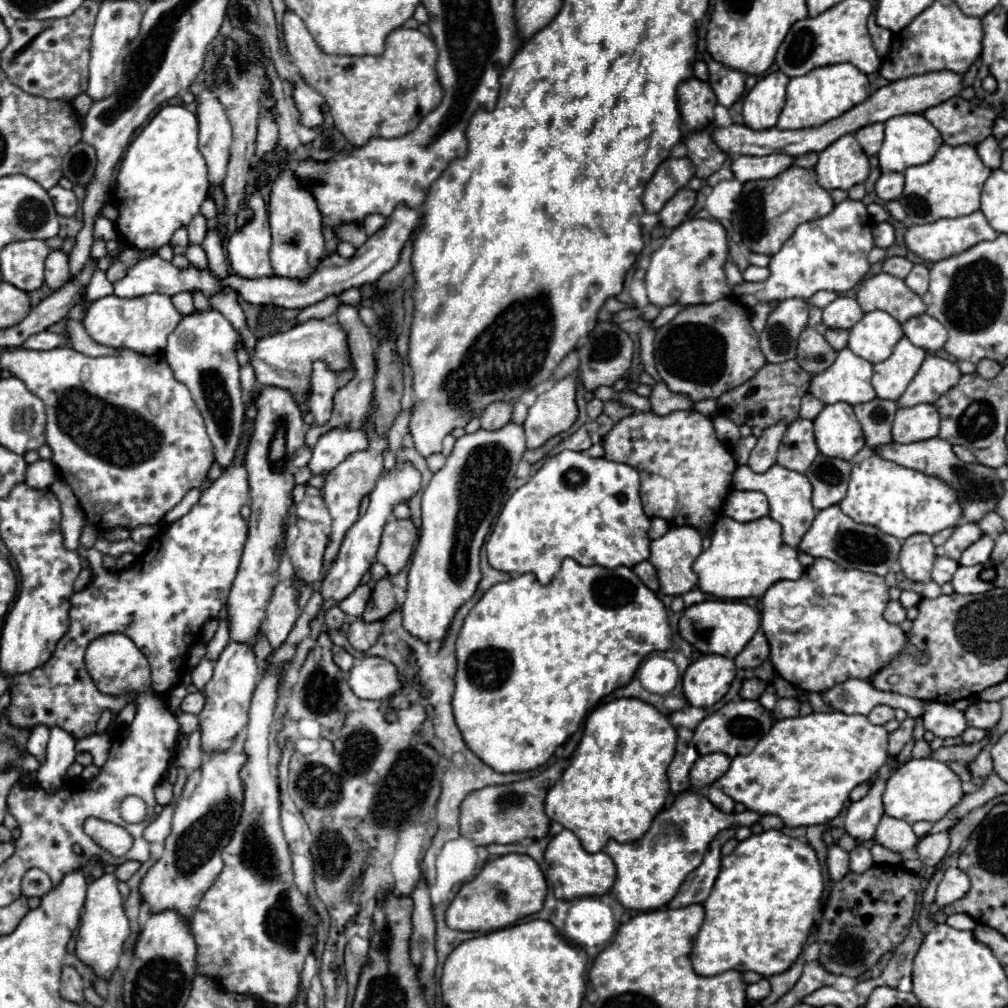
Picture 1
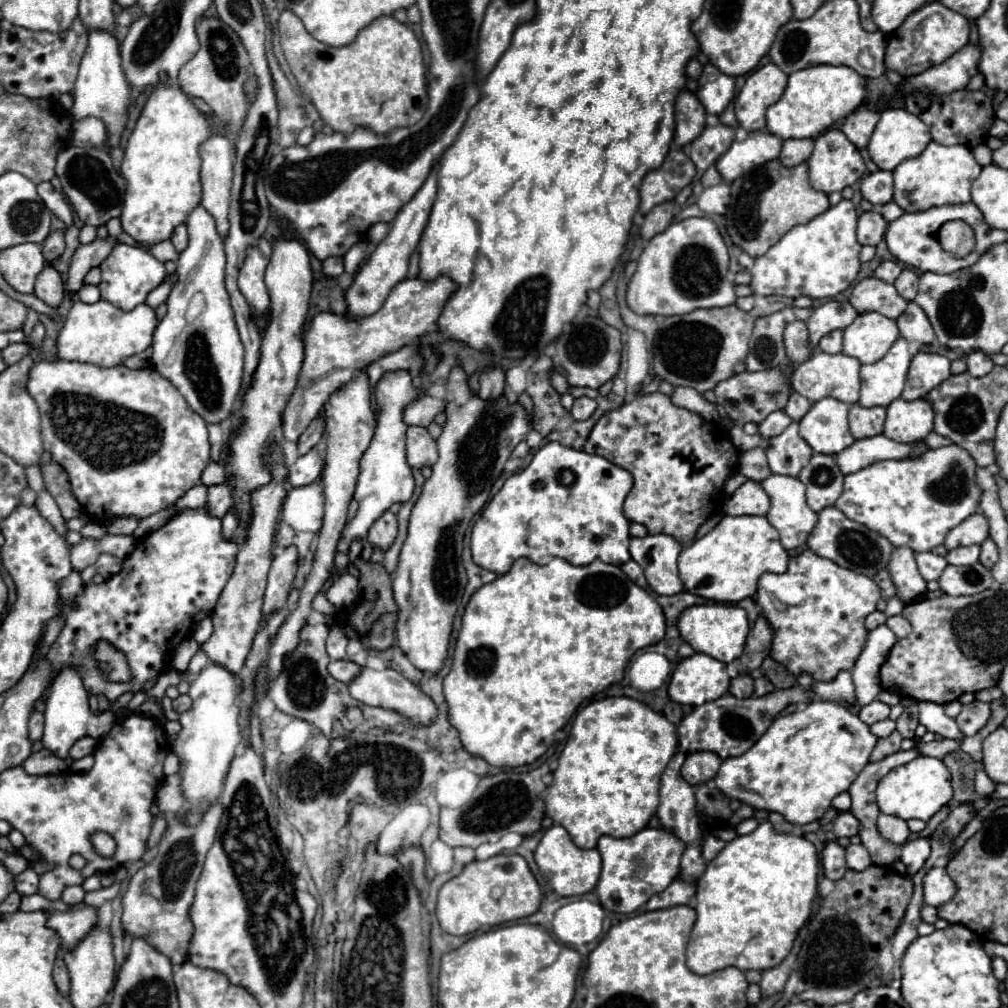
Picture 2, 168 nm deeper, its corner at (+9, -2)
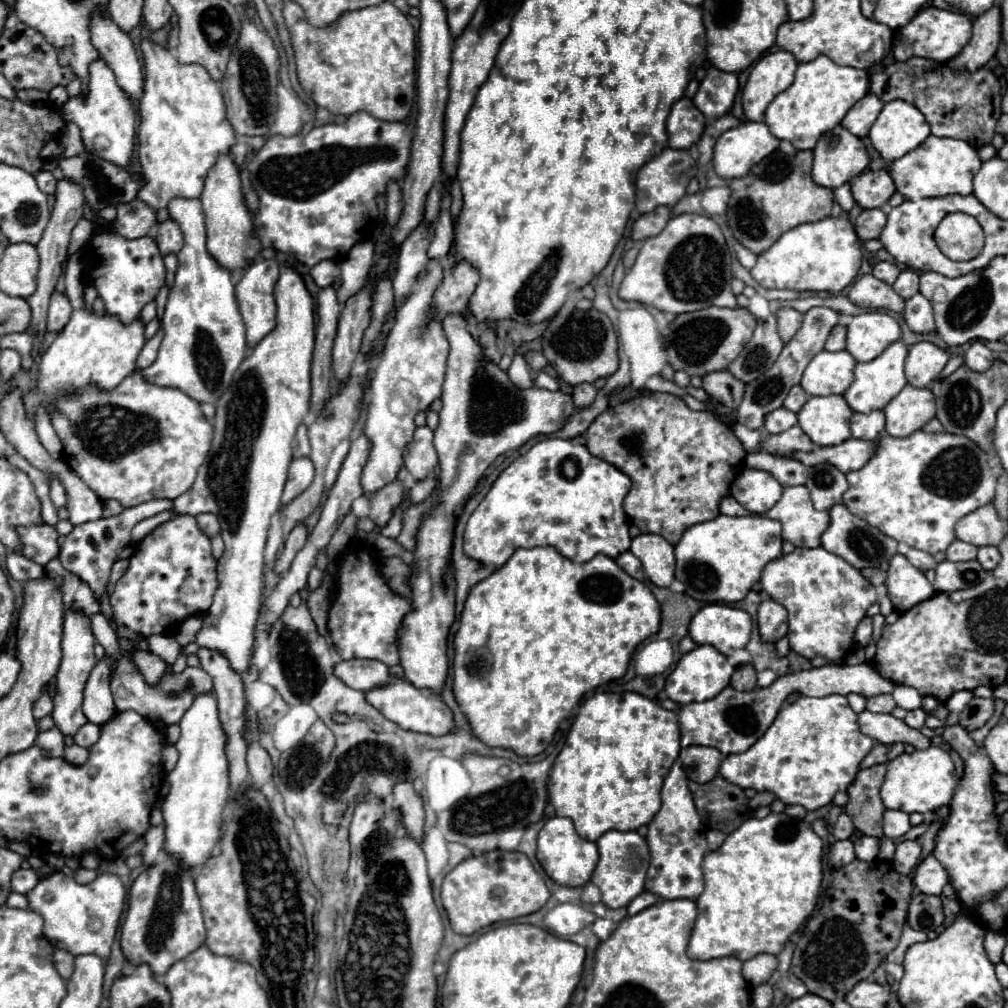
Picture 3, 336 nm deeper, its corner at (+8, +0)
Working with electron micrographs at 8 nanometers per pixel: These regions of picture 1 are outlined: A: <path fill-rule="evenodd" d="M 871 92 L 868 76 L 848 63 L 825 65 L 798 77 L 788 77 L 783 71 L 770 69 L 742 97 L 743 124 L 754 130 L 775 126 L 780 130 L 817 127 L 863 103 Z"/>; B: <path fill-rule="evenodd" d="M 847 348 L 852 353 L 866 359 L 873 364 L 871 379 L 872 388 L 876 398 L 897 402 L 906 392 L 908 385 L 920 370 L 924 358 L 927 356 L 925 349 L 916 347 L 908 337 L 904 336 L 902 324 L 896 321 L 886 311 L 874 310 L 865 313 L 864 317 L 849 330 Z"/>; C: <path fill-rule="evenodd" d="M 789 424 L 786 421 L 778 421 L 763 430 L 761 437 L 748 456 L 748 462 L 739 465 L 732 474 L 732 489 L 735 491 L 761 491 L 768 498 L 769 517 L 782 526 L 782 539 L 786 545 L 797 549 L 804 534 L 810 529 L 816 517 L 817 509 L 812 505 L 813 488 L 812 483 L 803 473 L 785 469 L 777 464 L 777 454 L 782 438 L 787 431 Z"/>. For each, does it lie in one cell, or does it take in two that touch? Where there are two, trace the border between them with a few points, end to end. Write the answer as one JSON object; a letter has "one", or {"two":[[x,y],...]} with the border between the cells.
{"A":{"two":[[791,77],[786,86],[785,102],[779,112],[775,125]]},"B":{"two":[[903,335],[884,360],[873,364]]},"C":{"two":[[746,464],[756,472],[764,472],[770,466],[776,464]]}}

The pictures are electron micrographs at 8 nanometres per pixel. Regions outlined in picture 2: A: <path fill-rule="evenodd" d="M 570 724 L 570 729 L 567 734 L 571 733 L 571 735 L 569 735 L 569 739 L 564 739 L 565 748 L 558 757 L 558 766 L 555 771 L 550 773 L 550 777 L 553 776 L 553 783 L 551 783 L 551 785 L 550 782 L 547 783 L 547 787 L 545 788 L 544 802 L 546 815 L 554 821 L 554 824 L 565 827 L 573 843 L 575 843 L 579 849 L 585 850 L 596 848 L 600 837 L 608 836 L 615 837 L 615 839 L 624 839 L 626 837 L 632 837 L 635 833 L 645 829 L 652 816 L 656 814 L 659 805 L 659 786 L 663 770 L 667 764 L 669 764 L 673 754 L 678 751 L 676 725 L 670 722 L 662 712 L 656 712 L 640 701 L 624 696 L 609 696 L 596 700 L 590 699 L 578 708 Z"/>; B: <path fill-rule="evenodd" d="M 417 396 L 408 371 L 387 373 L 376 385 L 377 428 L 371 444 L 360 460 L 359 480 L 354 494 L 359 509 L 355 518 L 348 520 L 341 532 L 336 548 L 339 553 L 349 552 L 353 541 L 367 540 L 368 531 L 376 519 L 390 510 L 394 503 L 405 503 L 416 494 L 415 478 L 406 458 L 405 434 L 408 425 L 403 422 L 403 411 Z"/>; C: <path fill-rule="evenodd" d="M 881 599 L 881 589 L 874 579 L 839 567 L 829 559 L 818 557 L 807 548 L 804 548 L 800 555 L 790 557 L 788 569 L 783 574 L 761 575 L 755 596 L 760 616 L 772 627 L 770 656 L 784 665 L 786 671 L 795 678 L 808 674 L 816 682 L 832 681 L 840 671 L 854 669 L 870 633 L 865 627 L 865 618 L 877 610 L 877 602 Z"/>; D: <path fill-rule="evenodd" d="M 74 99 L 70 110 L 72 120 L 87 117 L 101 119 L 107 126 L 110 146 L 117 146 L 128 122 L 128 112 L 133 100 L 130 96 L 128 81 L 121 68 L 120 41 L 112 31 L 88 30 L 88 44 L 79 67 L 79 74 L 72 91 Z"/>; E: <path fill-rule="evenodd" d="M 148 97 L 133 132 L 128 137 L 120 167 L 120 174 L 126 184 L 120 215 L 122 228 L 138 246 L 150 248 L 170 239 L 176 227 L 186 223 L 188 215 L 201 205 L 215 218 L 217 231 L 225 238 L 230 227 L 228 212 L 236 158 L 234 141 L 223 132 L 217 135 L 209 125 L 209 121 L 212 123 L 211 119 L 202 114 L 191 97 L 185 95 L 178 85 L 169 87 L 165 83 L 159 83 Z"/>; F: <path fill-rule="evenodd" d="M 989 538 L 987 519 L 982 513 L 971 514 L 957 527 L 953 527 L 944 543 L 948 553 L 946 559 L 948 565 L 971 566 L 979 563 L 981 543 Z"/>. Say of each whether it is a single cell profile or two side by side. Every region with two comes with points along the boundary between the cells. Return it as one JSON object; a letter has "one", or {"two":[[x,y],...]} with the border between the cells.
{"A":"one","B":"one","C":"one","D":"one","E":{"two":[[214,132],[198,147],[198,157],[201,162],[199,167],[200,204]]},"F":{"two":[[980,545],[959,545],[948,551]]}}

